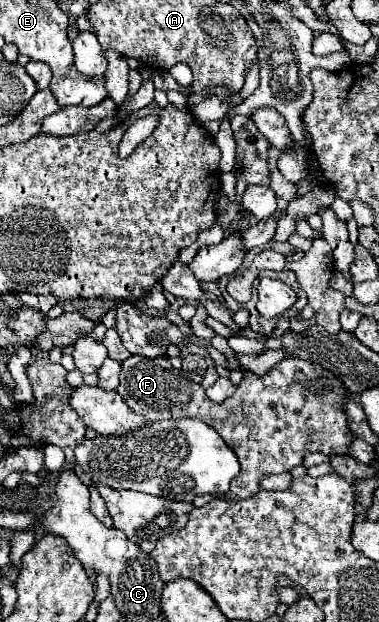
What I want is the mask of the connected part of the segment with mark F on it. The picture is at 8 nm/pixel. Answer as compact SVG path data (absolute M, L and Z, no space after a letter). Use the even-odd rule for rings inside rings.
M136 354L126 358L116 390L148 422L192 418L212 426L236 452L242 468L228 496L224 496L228 502L252 498L260 490L264 476L292 470L302 464L306 452L346 454L354 442L354 434L348 430L348 418L344 418L344 398L350 394L344 382L328 374L322 366L297 357L278 362L264 376L246 370L236 392L222 404L210 400L204 388L168 364L166 356L150 360Z

